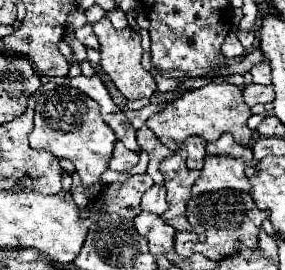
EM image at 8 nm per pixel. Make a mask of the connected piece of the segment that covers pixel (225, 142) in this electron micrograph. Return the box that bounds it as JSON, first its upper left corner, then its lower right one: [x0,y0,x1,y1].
[206,134,254,162]

